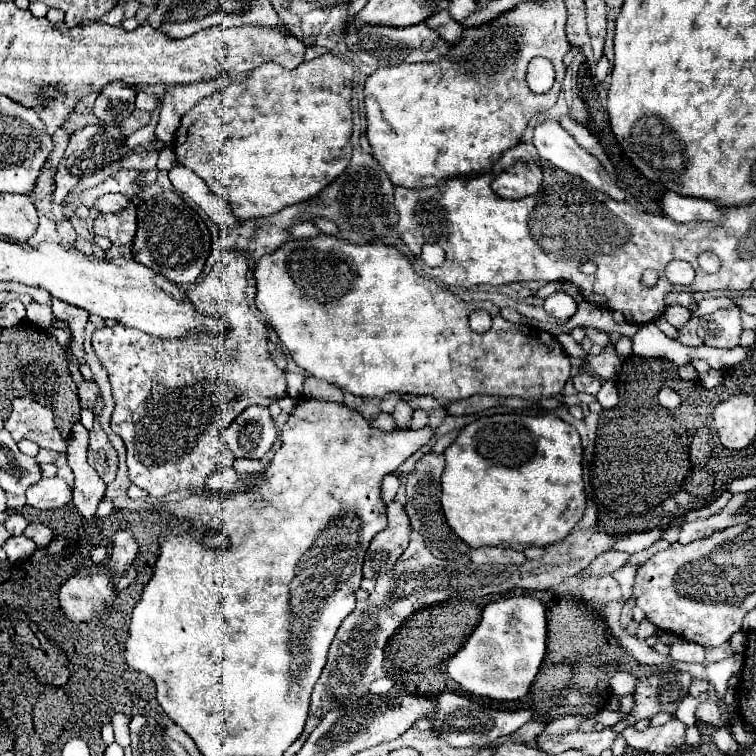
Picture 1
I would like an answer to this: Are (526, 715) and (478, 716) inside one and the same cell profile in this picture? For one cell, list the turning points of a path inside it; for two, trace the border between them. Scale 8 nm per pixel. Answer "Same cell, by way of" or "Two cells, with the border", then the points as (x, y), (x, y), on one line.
Same cell, by way of (502, 717)

